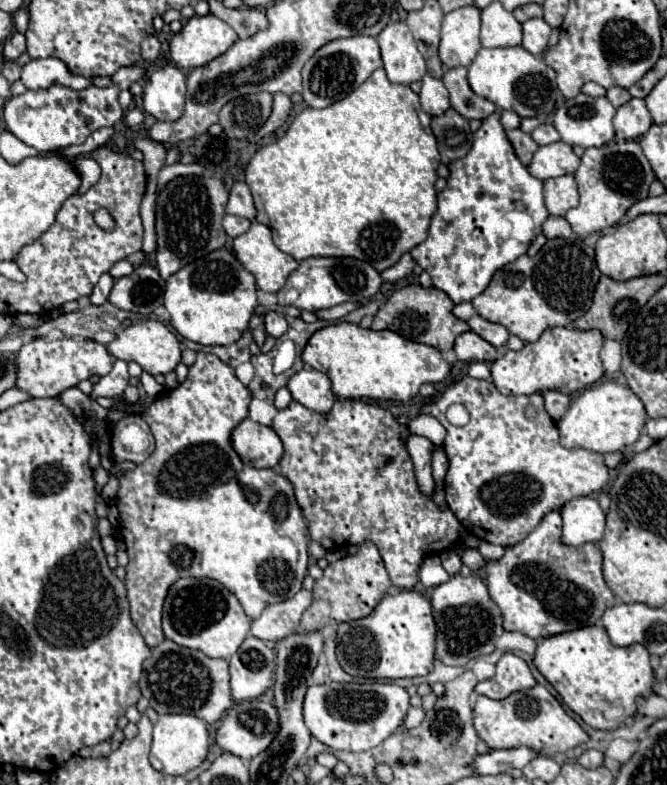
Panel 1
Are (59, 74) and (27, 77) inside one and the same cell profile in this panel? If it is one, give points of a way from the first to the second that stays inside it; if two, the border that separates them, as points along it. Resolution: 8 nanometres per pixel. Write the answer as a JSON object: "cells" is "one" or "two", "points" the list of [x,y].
{"cells":"one","points":[[42,75]]}

